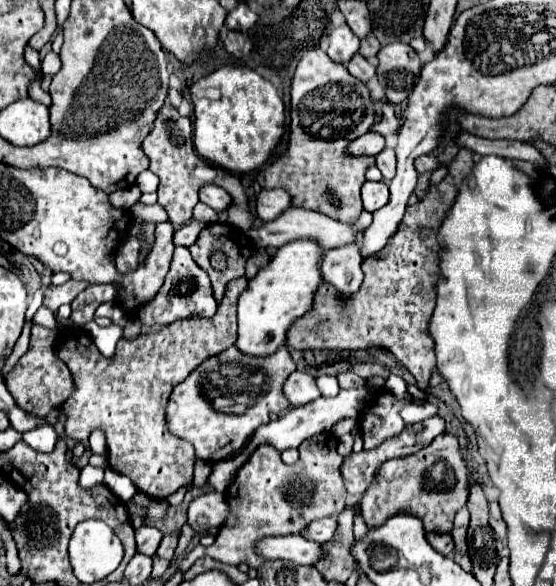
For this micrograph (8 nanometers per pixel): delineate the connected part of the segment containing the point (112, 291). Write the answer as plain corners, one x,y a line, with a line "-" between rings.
108,282
108,284
92,284
90,288
80,292
78,298
74,299
71,304
72,312
70,317
75,325
83,327
84,324
88,324
88,320
94,320
94,312
102,302
116,300
118,294
120,294
120,286
112,286
112,282

